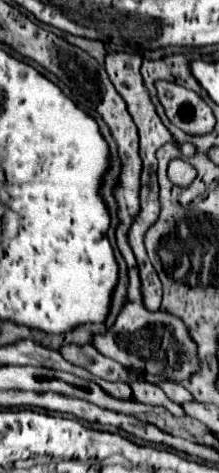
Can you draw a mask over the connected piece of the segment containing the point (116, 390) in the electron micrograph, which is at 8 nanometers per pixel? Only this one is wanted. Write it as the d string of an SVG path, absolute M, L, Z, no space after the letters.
M93 380L93 382L99 382L101 388L105 388L105 392L117 398L131 398L131 388L125 382L107 382L107 380Z

